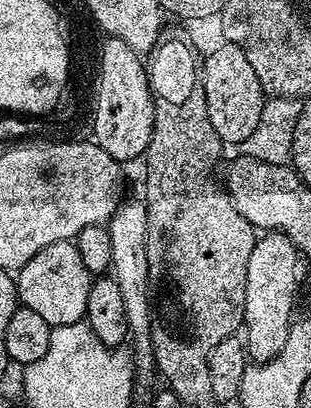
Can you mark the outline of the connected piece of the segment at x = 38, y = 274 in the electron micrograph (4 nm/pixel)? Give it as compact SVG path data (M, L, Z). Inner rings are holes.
M74 241L58 242L41 248L17 271L17 298L22 305L33 308L52 328L84 321L89 288L93 276L81 264L81 252Z

